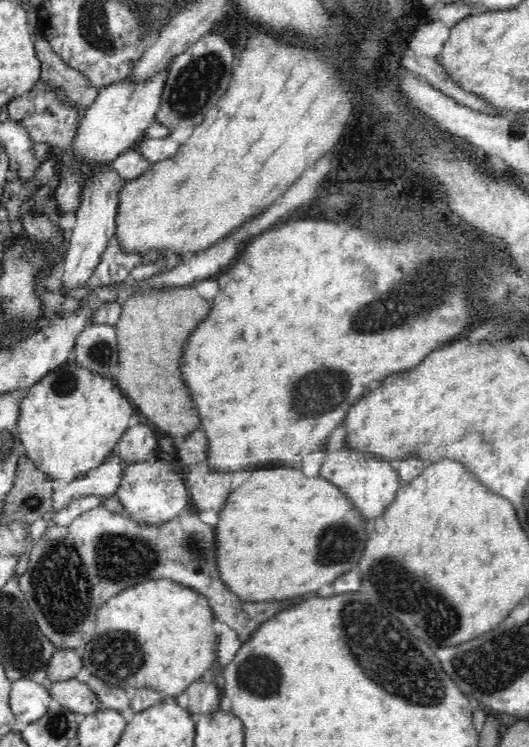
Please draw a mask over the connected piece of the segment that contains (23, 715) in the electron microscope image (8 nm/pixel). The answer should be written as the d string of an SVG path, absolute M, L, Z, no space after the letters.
M15 680L9 694L9 707L14 713L15 731L23 731L31 722L42 718L49 707L49 690L34 680Z

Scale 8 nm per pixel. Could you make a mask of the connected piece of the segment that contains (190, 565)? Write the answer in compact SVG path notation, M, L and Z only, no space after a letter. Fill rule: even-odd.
M103 504L78 515L68 526L52 526L30 546L27 570L19 577L19 589L24 593L30 610L34 613L39 629L56 648L83 649L96 632L96 612L114 594L120 594L126 587L136 586L148 580L167 578L191 587L206 595L218 623L227 624L238 632L238 640L246 644L258 628L274 618L278 612L291 608L302 601L300 596L283 601L246 602L224 583L218 569L218 536L216 526L204 524L197 511L186 510L180 516L162 523L148 526L129 518L123 513L112 512Z

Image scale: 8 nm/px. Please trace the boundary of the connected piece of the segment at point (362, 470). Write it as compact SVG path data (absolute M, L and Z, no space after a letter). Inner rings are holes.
M345 443L340 450L324 454L320 475L328 481L336 483L354 501L354 505L364 513L365 518L373 521L395 499L402 483L416 478L416 475L419 475L427 465L428 462L421 460L418 456L409 456L406 460L395 463L382 461L379 456L370 452L358 452Z

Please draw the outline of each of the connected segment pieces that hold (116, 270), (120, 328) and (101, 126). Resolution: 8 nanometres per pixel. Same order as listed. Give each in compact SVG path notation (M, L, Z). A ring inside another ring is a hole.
M114 235L109 238L100 262L84 286L94 290L98 286L118 285L130 276L130 272L134 268L138 268L142 264L156 264L156 262L164 260L164 256L166 256L166 251L158 251L158 249L145 253L128 251L120 245L120 237Z
M182 286L182 288L164 288L162 292L148 292L148 294L134 294L122 302L122 314L114 324L118 335L118 364L120 374L114 378L116 384L126 397L133 400L138 410L154 423L157 429L162 430L170 437L186 437L198 428L202 428L202 416L192 400L192 392L186 386L186 380L182 376L182 362L184 362L184 350L186 342L192 336L196 326L204 322L210 314L210 304L198 293L194 286Z
M172 63L162 67L157 73L145 79L130 79L130 76L110 83L99 90L96 100L86 110L78 136L74 140L74 151L78 159L92 161L96 165L110 164L123 152L134 148L136 140L144 136L147 128L155 120L162 104L162 94Z

